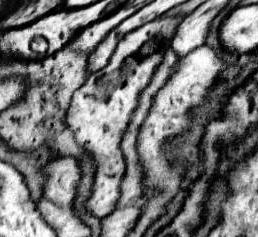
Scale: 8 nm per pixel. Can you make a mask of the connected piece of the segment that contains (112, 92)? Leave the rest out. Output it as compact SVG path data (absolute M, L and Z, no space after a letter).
M158 18L152 20L144 26L140 26L138 30L126 34L116 50L114 56L108 60L106 68L94 72L88 76L86 84L82 84L82 88L78 88L72 96L70 108L66 112L66 128L74 134L76 142L92 156L94 160L94 180L92 180L92 190L90 196L84 202L84 208L88 214L102 218L106 214L110 214L116 206L116 200L120 196L120 188L118 188L118 172L120 172L120 164L122 164L122 174L124 174L124 156L120 152L120 134L126 128L132 110L136 108L138 102L138 94L140 90L148 84L152 72L156 70L156 66L162 60L162 52L154 50L146 56L140 56L140 50L144 48L144 44L152 42L154 38L158 38L158 34L166 34L166 32L174 32L176 24L182 18Z

